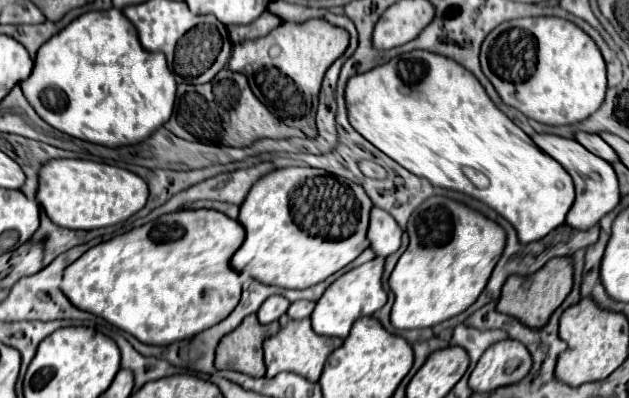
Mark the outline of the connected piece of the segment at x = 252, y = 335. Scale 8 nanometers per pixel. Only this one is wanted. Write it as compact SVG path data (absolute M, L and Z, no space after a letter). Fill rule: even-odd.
M248 315L230 335L224 335L216 349L216 369L240 371L250 377L266 373L262 359L262 341L276 335L280 325L258 323L256 315Z

